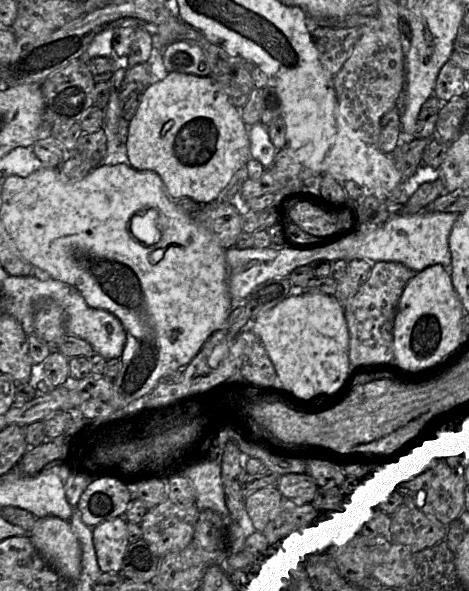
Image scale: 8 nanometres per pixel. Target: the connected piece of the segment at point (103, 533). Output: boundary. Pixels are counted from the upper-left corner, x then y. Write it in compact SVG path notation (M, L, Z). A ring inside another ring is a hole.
M117 517L92 528L97 562L102 573L120 574L128 547L127 521Z

